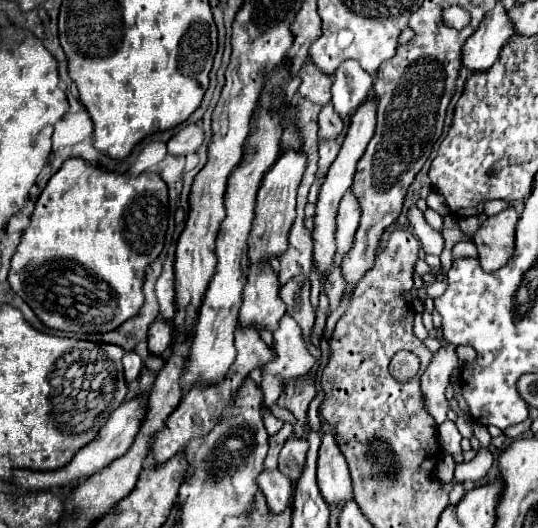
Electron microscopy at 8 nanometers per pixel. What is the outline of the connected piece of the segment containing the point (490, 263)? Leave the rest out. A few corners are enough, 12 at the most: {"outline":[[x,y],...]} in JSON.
{"outline":[[518,210],[490,216],[472,236],[484,272],[514,256]]}

